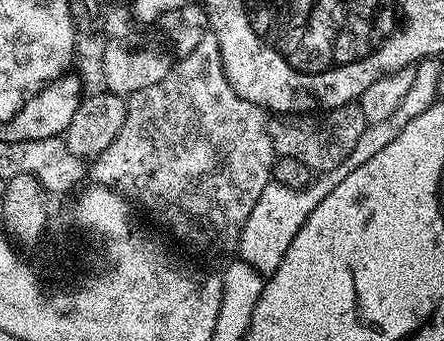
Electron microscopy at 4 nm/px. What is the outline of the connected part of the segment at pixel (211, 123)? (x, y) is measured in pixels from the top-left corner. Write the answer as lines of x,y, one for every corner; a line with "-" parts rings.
208,31
189,55
178,58
161,83
153,83
153,87
145,87
145,91
130,94
129,100
145,101
145,109
149,109
145,119
153,119
153,125
147,123
145,127
155,127
155,119
163,121
163,117
171,121
169,147
175,147
171,149
175,153
110,153
107,149
90,162
90,180
96,185
118,187
123,191
128,189
132,198
143,197
159,220
167,222
169,231
178,240
180,237
192,246
196,241
203,241
203,237
231,237
231,233
235,233
235,225
244,221
243,217
249,219
247,209
253,211
251,201
256,201
255,197
261,199
261,191
271,184
272,166
277,154
267,134
268,118
264,110
241,99
223,75
214,33

